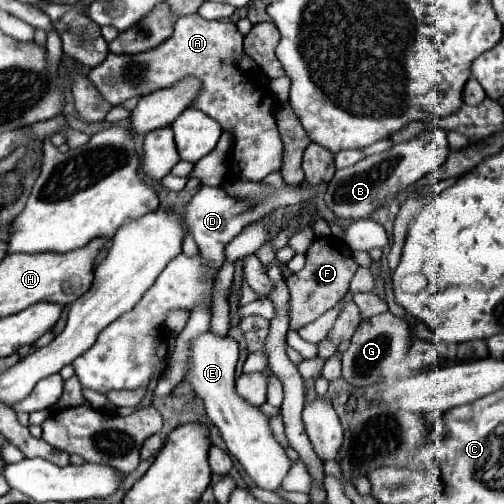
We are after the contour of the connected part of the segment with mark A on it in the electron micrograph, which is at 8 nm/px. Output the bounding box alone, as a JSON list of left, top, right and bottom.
[88,14,282,182]

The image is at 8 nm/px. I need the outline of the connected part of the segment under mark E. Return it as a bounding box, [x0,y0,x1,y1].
[186,332,292,492]

